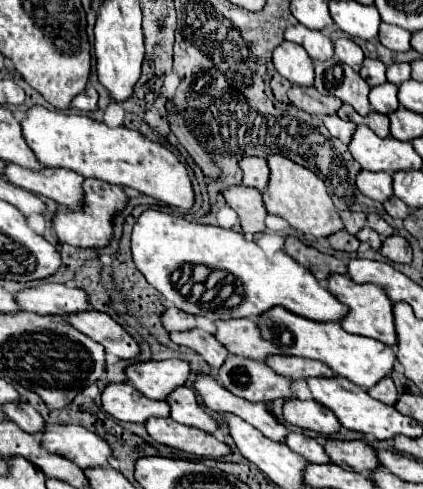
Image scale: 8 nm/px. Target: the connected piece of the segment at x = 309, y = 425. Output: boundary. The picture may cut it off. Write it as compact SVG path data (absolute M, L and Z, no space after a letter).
M298 398L284 402L284 418L304 430L314 430L326 438L332 438L340 430L338 418L332 414L332 410L326 410L326 406L308 400L302 402Z

